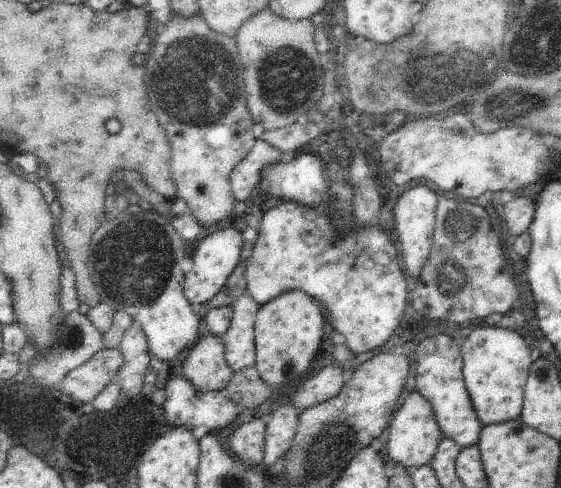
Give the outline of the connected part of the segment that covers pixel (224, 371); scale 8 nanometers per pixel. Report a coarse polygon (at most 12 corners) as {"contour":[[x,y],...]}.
{"contour":[[219,337],[200,339],[183,375],[200,392],[223,391],[234,371]]}

